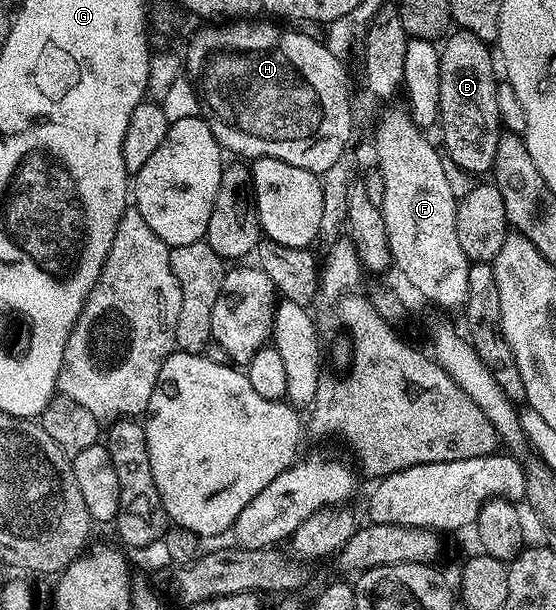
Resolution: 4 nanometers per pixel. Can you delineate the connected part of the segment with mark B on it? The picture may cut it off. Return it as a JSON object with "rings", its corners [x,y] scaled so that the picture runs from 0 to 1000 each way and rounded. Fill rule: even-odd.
{"rings":[[[818,51],[809,56],[795,69],[793,79],[790,80],[790,108],[793,110],[793,149],[790,151],[790,197],[786,200],[788,210],[797,210],[797,238],[795,243],[804,243],[802,256],[811,256],[809,269],[820,270],[826,277],[835,277],[840,284],[876,284],[881,285],[890,274],[890,262],[894,261],[894,241],[901,223],[901,200],[897,195],[897,184],[894,182],[894,162],[890,161],[890,141],[894,138],[894,125],[890,126],[890,107],[894,113],[894,100],[883,95],[885,75],[878,69],[858,64],[849,54],[836,54],[831,51]]]}

